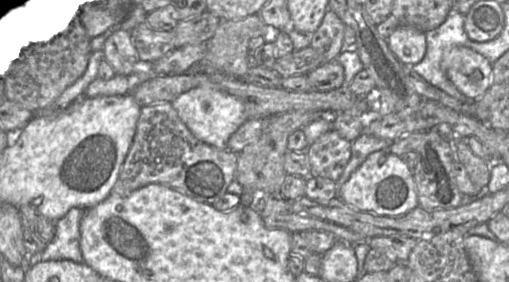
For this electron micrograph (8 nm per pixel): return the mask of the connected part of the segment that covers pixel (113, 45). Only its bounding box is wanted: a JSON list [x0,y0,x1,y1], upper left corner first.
[103,28,143,76]

